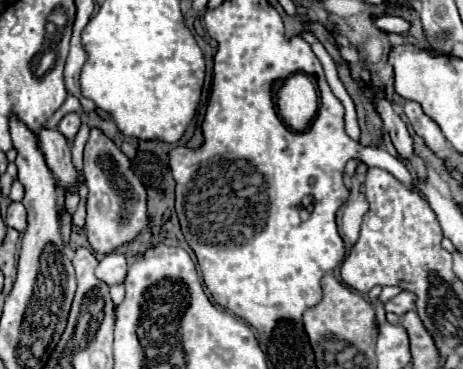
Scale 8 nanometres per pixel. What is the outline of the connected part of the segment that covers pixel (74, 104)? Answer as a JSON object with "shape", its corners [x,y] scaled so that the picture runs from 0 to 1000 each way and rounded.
{"shape":[[[147,257],[138,282],[117,306],[112,320],[91,341],[91,347],[121,347],[132,320],[151,304],[162,304],[173,295],[175,285],[171,271],[156,257]]]}

